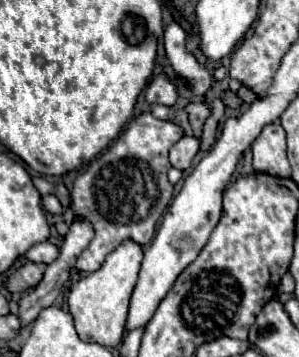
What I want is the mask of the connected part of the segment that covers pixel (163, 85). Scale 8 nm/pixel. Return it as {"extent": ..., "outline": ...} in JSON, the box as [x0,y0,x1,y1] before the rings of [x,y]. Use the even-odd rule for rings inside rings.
{"extent":[146,73,178,107],"outline":[[[166,73],[156,75],[146,89],[146,101],[148,103],[162,103],[162,105],[170,107],[176,103],[176,97],[178,97],[176,85],[168,79]]]}

